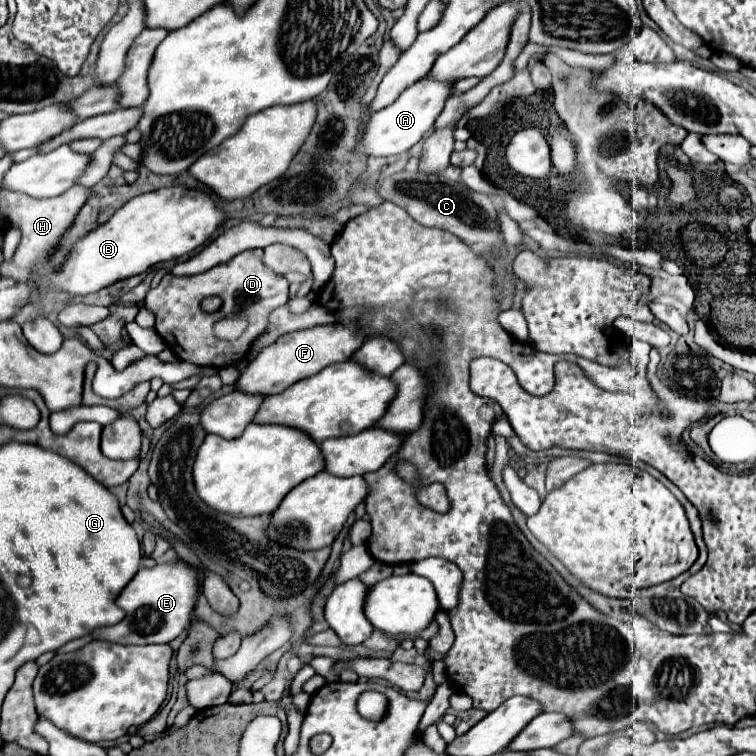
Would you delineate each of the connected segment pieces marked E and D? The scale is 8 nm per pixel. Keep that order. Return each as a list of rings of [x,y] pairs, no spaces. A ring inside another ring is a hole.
[[[181,561],[159,563],[151,569],[141,567],[133,581],[121,591],[117,603],[127,613],[125,619],[113,627],[101,627],[93,631],[93,639],[105,639],[121,645],[149,645],[149,643],[169,643],[179,637],[191,621],[199,597],[199,577],[197,571]]]
[[[249,249],[235,255],[231,261],[215,265],[213,269],[199,275],[175,277],[167,273],[157,287],[149,289],[145,297],[145,307],[155,311],[157,333],[165,339],[167,347],[179,359],[185,359],[193,365],[211,363],[211,367],[221,369],[233,361],[241,361],[247,355],[251,343],[267,329],[267,319],[271,311],[289,301],[287,279],[265,267],[261,257],[263,257],[263,249]],[[213,295],[221,297],[223,305],[219,311],[207,313],[201,309],[201,301]],[[235,311],[247,319],[249,323],[247,329],[237,341],[219,341],[219,337],[213,335],[213,323]]]

